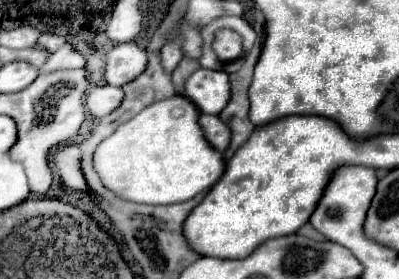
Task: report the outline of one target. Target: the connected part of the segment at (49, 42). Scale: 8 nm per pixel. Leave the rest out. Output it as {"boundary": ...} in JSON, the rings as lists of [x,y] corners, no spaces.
{"boundary":[[[44,32],[38,39],[38,44],[50,53],[54,53],[56,47],[63,45],[65,42],[66,37],[54,32]]]}

